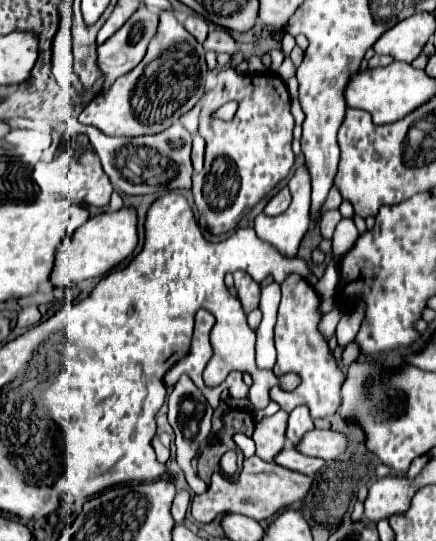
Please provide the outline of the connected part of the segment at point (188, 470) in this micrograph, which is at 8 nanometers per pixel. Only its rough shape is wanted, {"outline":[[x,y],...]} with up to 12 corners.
{"outline":[[188,375],[168,395],[178,465],[195,494],[207,490],[192,459],[212,435],[212,407]]}

